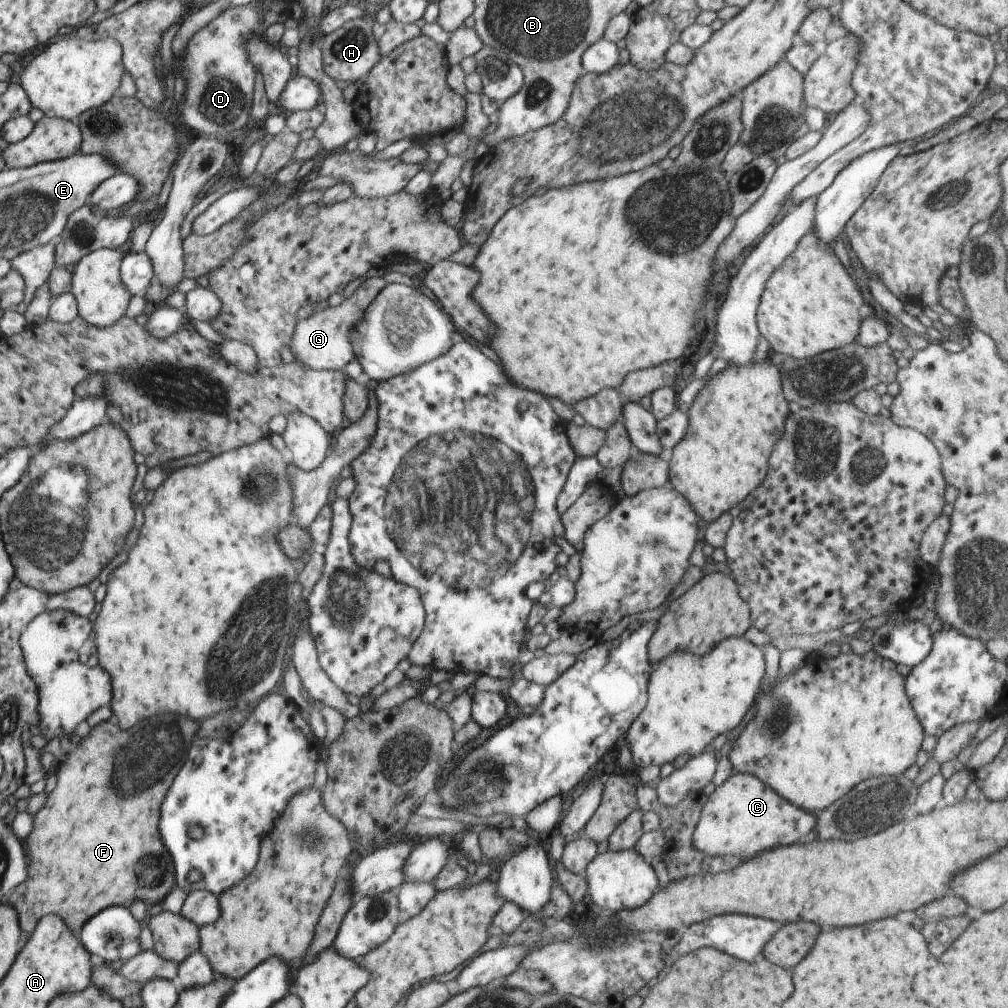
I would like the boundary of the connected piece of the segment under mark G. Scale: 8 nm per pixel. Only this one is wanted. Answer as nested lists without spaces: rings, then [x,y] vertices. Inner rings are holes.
[[[388,272],[378,278],[367,279],[338,306],[325,306],[322,309],[319,307],[306,320],[297,320],[296,331],[294,331],[290,345],[296,360],[302,366],[312,368],[312,370],[344,370],[346,365],[354,359],[352,344],[350,344],[350,330],[364,318],[364,312],[372,305],[377,294],[392,283],[410,287],[414,285],[410,276]]]

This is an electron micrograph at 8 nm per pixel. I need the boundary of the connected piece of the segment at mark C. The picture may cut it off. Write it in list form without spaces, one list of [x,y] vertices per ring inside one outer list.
[[[748,773],[732,775],[707,796],[700,819],[692,834],[692,848],[706,856],[754,858],[754,854],[780,844],[792,844],[808,836],[817,826],[817,818],[780,798],[774,790]]]

